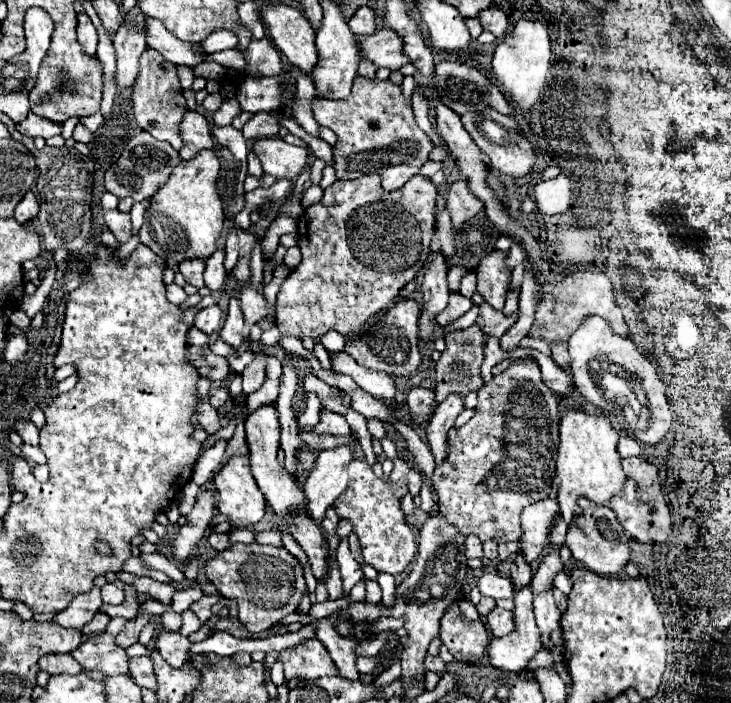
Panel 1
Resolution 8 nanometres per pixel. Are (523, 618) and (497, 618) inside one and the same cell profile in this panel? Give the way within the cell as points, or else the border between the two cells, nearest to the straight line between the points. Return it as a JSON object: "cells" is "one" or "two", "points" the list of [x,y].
{"cells":"two","points":[[492,637],[501,638],[502,636],[507,636],[510,632],[513,632],[513,629],[515,628],[513,612]]}

